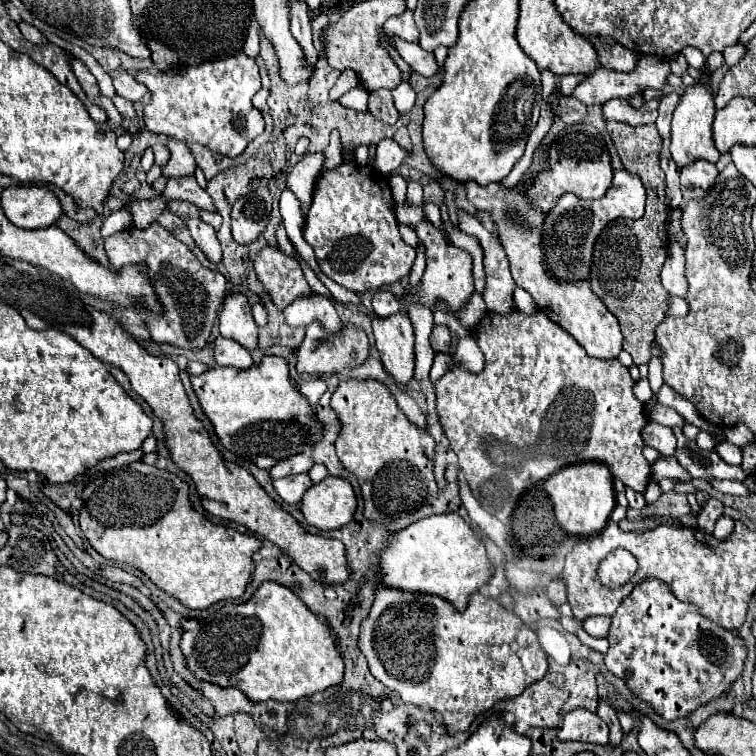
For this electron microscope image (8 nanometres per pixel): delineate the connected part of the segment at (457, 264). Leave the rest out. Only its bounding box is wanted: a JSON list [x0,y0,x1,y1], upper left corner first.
[396,204,474,314]

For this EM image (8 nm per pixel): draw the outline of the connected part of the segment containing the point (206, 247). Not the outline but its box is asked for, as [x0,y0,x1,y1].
[184,216,222,264]

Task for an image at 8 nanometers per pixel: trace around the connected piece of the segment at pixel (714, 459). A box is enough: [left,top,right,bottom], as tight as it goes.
[674,428,748,482]

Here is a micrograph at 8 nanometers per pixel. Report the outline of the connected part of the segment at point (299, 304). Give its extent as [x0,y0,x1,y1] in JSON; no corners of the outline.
[284,294,342,334]

